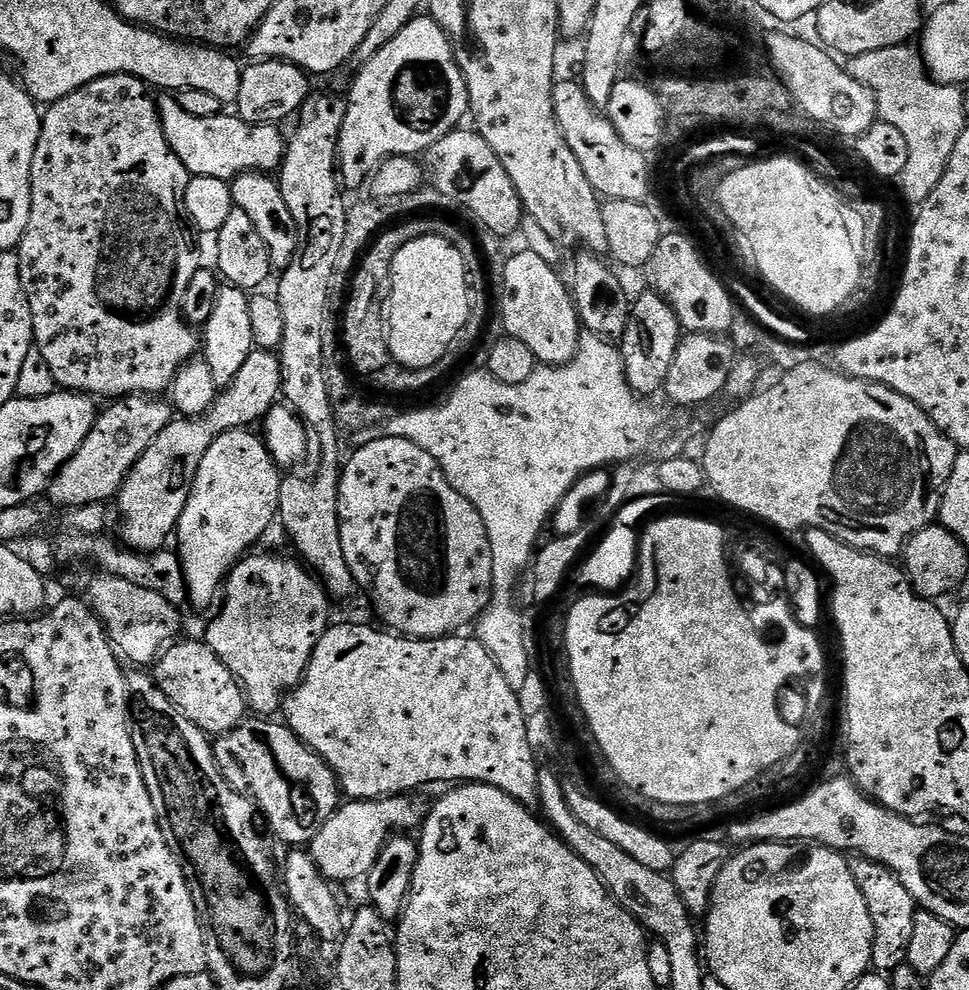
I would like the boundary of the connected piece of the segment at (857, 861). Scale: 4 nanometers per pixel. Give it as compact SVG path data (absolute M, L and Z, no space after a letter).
M853 855L848 860L850 874L866 898L866 910L870 910L870 922L874 922L871 967L880 974L890 974L898 966L908 963L910 937L914 934L914 918L918 911L916 899L898 882L898 878L886 866L865 856Z

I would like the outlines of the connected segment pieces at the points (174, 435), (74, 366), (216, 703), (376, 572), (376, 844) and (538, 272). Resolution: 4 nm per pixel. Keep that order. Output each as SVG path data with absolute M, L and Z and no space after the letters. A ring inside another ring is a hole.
M253 350L246 358L246 366L242 366L230 386L217 395L211 410L195 418L173 418L166 430L162 430L162 434L158 434L158 438L146 446L146 454L138 458L124 479L118 497L119 539L128 548L132 547L131 551L136 554L161 551L167 545L164 543L175 533L176 523L180 521L206 450L210 450L212 443L224 432L259 425L281 396L279 355L275 351Z
M110 74L98 78L94 82L90 82L86 86L82 86L78 90L74 90L74 94L66 94L66 98L62 98L58 102L47 105L46 111L42 116L40 125L40 137L38 138L38 146L34 150L34 162L32 163L32 189L30 190L30 222L26 222L26 230L20 239L19 248L15 249L16 257L20 263L20 280L24 283L24 293L28 299L30 306L30 314L32 315L32 338L34 341L35 351L42 354L42 358L46 358L47 364L50 366L50 374L54 374L57 385L61 389L69 392L79 392L85 396L93 398L101 398L100 396L112 396L108 398L119 398L121 396L150 396L159 397L161 394L167 393L172 387L172 380L176 376L177 370L181 368L188 360L193 359L198 352L198 336L190 327L184 318L184 312L180 309L186 294L186 286L190 286L190 278L194 278L194 274L202 266L202 260L196 253L197 233L190 227L189 221L184 215L184 199L186 198L186 186L189 182L189 174L186 166L182 166L182 162L178 158L178 154L174 154L174 150L170 150L170 146L164 137L162 130L162 122L160 121L160 112L156 108L156 100L150 91L149 85L143 80L130 74Z
M183 640L160 653L154 665L156 685L166 698L170 698L170 702L174 702L174 706L178 706L178 710L182 710L182 714L186 714L186 718L190 718L190 722L194 722L194 726L213 737L223 737L224 733L233 732L246 719L244 689L207 643Z
M381 434L377 440L372 440L369 444L364 444L352 457L347 457L340 473L340 489L338 490L338 518L340 519L340 533L342 534L342 554L346 554L346 566L350 566L350 574L354 574L357 589L361 593L368 595L368 600L372 603L374 611L380 615L379 623L385 629L393 633L415 638L418 640L435 640L438 636L451 636L459 633L473 622L480 619L484 609L488 606L488 601L492 599L492 551L490 550L490 538L486 534L486 526L482 522L482 514L450 486L450 482L442 474L438 462L422 450L414 442L406 438L398 438Z
M412 794L383 796L381 800L348 800L341 803L336 813L318 830L310 851L322 874L330 881L360 880L378 862L384 843L397 834L408 834L421 827L426 815L425 805L416 801ZM413 828L413 830L411 829Z
M520 250L504 262L504 293L500 296L503 331L518 338L544 366L569 364L580 345L582 325L576 313L569 285L560 281L557 269L536 254Z

